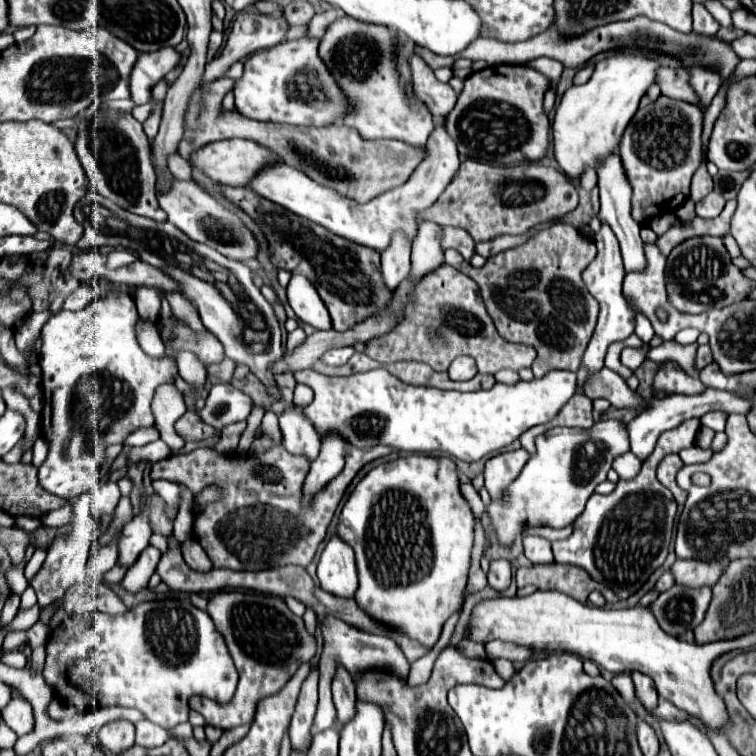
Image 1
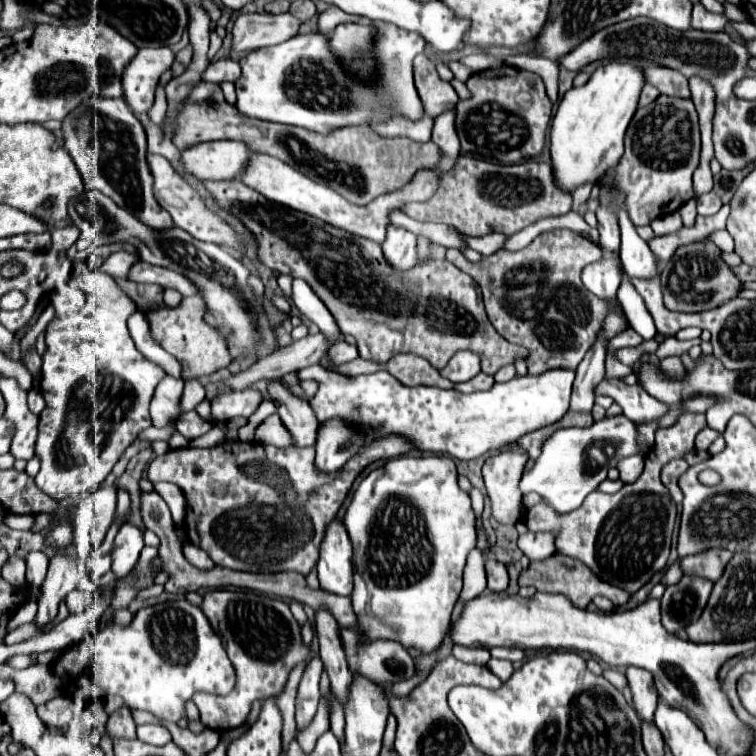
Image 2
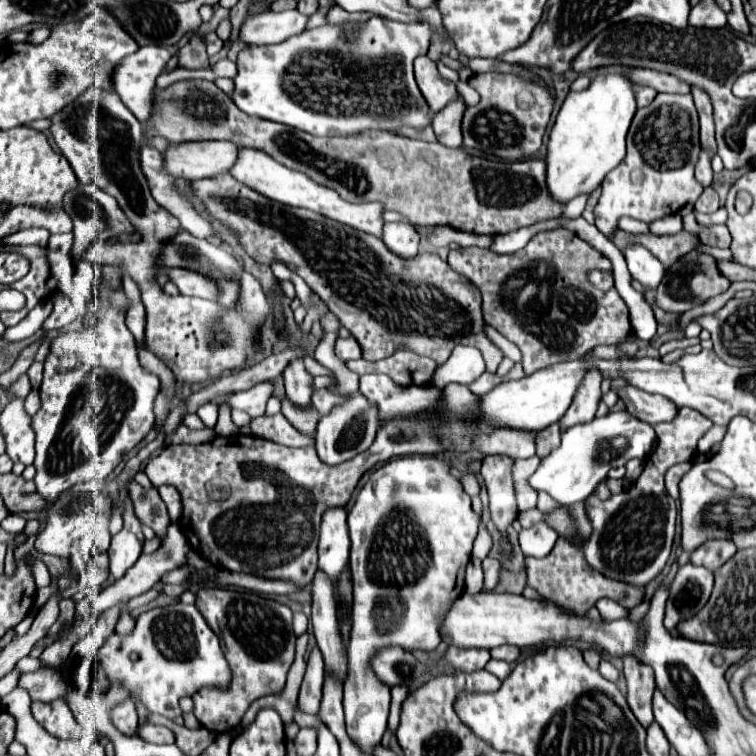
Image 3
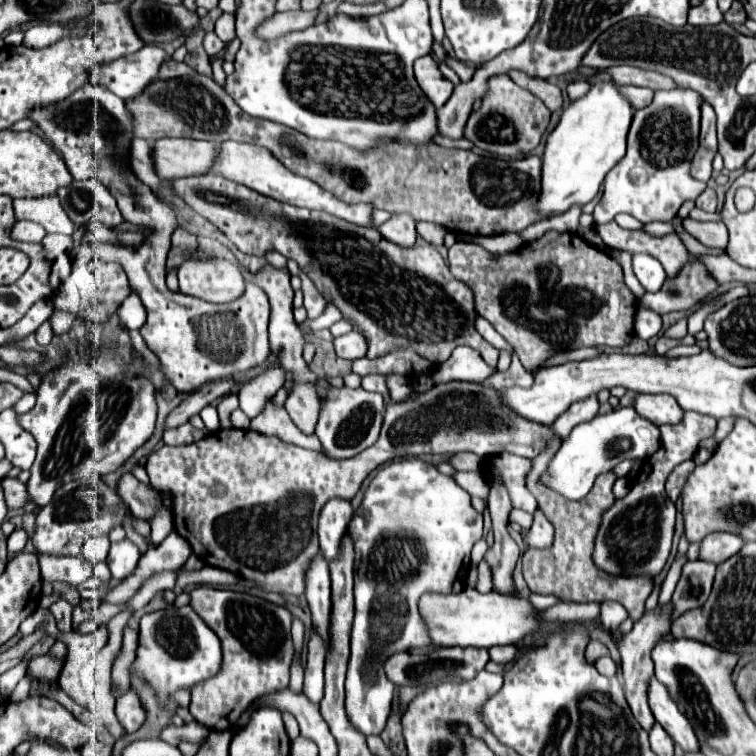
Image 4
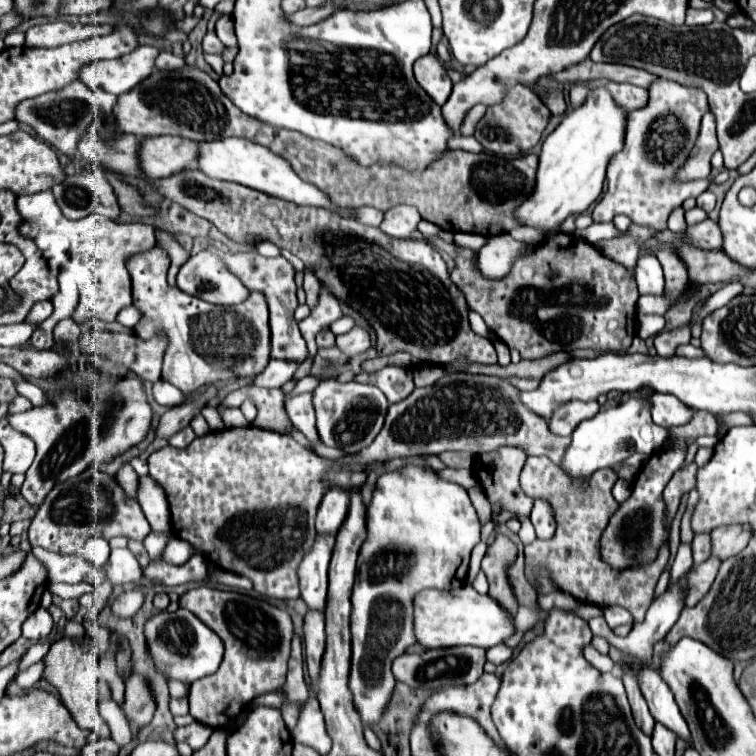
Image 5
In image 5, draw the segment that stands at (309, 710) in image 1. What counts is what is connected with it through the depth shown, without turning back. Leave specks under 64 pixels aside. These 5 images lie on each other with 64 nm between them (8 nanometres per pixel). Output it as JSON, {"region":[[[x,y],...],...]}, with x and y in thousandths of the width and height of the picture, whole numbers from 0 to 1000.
{"region":[[[410,807],[402,817],[402,865],[405,865],[405,884],[410,894],[410,910],[415,915],[415,905],[423,894],[423,878],[431,857],[431,839],[429,839],[429,812]]]}

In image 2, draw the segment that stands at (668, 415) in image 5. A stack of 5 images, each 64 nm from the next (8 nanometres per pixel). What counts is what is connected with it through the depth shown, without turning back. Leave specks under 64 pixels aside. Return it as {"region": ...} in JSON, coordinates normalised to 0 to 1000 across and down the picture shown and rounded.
{"region":[[[799,497],[799,503],[788,511],[788,524],[807,524],[823,540],[823,545],[839,558],[870,553],[884,542],[884,534],[870,532],[844,508],[841,511],[825,508],[820,500]]]}

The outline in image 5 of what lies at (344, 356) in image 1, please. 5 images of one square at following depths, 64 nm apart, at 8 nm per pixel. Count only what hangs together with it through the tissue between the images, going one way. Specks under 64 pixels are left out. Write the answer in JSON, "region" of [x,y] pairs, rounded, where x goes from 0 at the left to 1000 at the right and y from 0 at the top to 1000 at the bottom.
{"region":[[[466,434],[463,439],[444,444],[444,458],[458,468],[458,471],[471,471],[484,466],[489,455],[489,442],[481,434]]]}

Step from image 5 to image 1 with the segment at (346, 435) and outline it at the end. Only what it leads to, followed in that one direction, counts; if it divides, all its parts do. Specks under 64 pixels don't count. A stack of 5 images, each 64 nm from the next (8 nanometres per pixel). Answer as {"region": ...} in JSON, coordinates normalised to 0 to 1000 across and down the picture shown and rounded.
{"region":[[[434,577],[426,582],[423,603],[413,611],[413,619],[399,643],[399,667],[410,669],[415,656],[455,619],[455,601],[463,590],[450,577]]]}

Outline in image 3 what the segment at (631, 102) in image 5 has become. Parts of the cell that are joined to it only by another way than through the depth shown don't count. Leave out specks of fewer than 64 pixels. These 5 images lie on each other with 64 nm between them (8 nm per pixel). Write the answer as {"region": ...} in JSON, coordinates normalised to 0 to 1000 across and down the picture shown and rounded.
{"region":[[[839,114],[839,124],[841,124],[844,143],[857,140],[868,130],[868,119],[865,116],[857,116],[857,114]]]}

